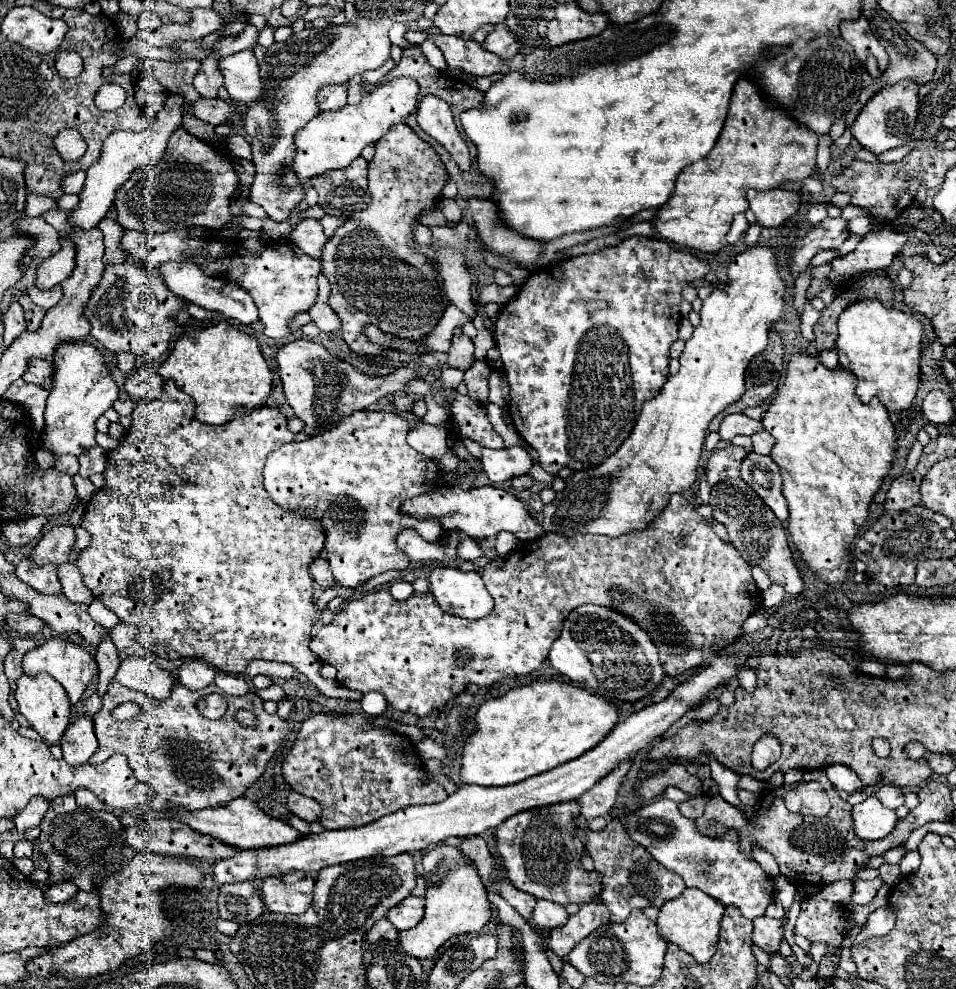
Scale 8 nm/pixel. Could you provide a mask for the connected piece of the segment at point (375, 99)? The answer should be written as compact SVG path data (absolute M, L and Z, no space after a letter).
M394 78L392 82L380 84L376 90L364 94L354 106L346 104L338 110L320 112L316 118L312 118L312 122L306 124L306 128L296 134L296 158L292 170L304 182L316 174L324 174L326 170L346 168L360 156L366 144L378 142L390 126L404 122L416 110L418 96L420 88L416 80Z

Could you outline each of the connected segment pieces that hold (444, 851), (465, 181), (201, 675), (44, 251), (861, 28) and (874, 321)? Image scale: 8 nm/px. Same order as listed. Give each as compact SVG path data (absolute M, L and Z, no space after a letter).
M438 844L422 856L422 866L426 872L424 880L428 886L426 914L418 926L398 934L398 940L404 946L406 954L418 960L432 958L436 950L456 934L480 932L492 918L492 906L488 900L488 892L480 880L478 868L460 848Z
M442 160L450 178L458 184L458 194L462 198L478 196L478 198L490 198L492 194L492 182L488 182L484 176L470 176L470 172L464 172L458 168L454 160Z
M186 662L180 666L178 682L188 690L202 690L208 684L212 684L216 678L216 670L202 662Z
M22 218L16 224L16 232L22 234L30 234L36 244L34 248L28 252L28 256L40 256L40 258L50 258L52 254L56 254L56 250L60 250L60 240L62 234L56 232L52 226L48 226L42 218Z
M858 16L856 20L844 20L844 24L840 24L840 32L842 38L854 48L860 62L866 62L868 56L874 56L878 60L880 70L888 66L888 54L872 34L870 24L864 16Z
M858 300L848 304L840 318L838 318L838 354L840 354L840 366L850 368L858 376L856 394L866 404L872 396L878 396L880 402L886 406L888 412L900 412L910 408L912 398L918 390L920 380L920 342L922 342L922 324L914 318L910 312L902 312L896 308L886 308L880 300Z

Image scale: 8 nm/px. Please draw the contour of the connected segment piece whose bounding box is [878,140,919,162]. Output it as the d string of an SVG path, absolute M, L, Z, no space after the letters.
M910 140L908 144L904 144L904 146L900 146L900 148L896 148L896 150L888 150L888 152L884 152L884 154L880 154L880 162L900 162L910 150L914 150L916 146L918 146L919 141Z

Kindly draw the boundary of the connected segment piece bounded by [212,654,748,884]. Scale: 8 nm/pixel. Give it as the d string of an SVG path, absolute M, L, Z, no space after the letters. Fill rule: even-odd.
M738 654L718 656L710 666L700 668L690 680L686 680L684 684L678 684L666 700L644 706L642 710L630 714L624 722L616 724L614 730L592 750L584 752L582 756L566 764L560 764L554 770L542 772L540 776L532 776L532 780L524 780L524 784L510 784L508 788L460 786L444 802L426 804L426 806L408 806L408 808L402 808L400 812L388 814L360 828L308 834L292 844L274 846L274 848L242 850L234 858L214 862L214 870L212 870L214 882L216 884L244 882L252 878L276 876L278 872L288 872L288 870L304 870L306 874L316 874L326 866L352 862L360 858L396 856L402 852L426 850L448 836L472 836L472 834L484 834L486 830L494 830L496 824L502 824L506 818L514 816L516 812L536 808L536 806L576 800L586 790L590 790L598 780L608 776L614 768L618 768L622 762L634 760L640 750L644 750L646 746L654 742L654 738L660 738L676 720L680 720L686 712L702 704L712 690L736 678L746 662L748 662L748 656L738 656Z

